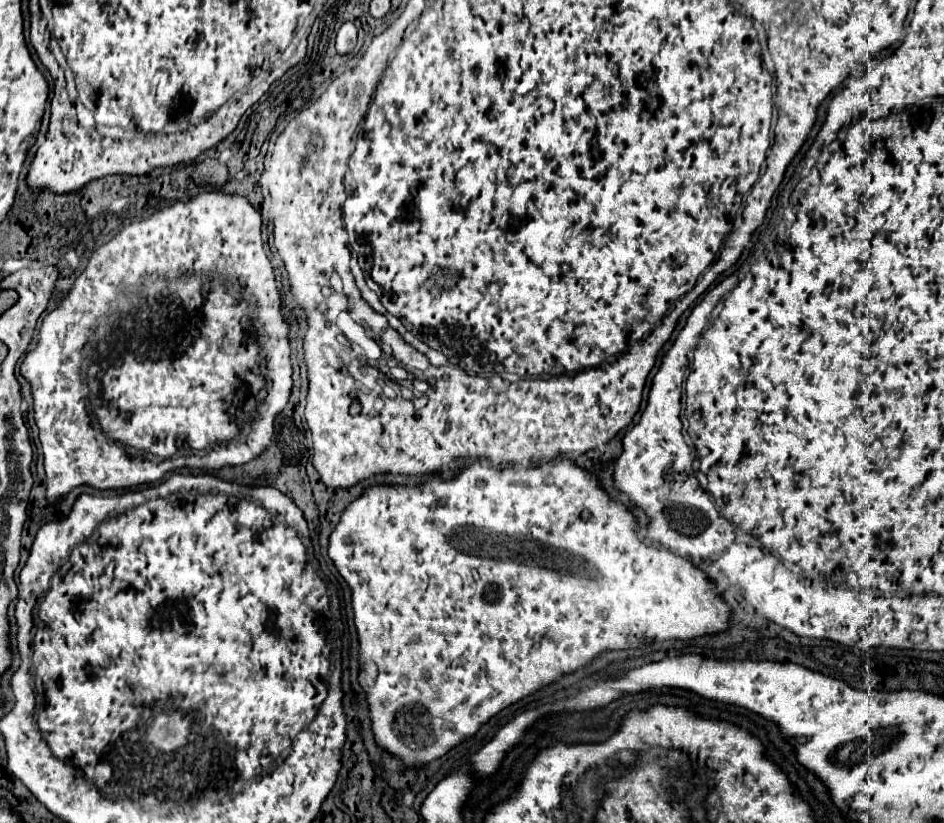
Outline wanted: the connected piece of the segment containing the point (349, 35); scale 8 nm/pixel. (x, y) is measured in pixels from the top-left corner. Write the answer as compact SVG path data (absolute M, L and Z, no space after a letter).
M344 22L336 34L336 50L340 54L346 54L354 46L356 46L356 26L352 22Z

